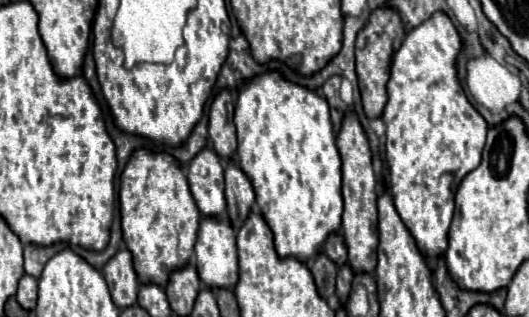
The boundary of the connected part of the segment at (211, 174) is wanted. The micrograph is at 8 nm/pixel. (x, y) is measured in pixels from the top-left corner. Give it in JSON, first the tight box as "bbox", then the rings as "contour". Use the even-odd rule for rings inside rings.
{"bbox":[186,148,226,218],"contour":[[[204,148],[186,168],[192,198],[206,218],[222,218],[226,214],[224,198],[224,166],[218,154]]]}

